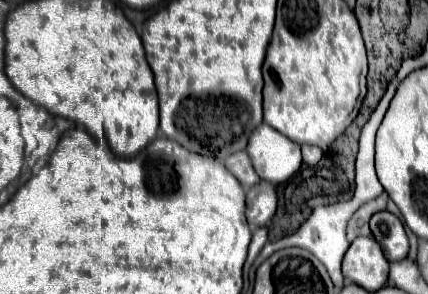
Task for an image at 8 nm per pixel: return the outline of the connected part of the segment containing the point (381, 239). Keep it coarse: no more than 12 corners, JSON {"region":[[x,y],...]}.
{"region":[[387,211],[373,215],[371,233],[389,261],[409,253],[403,223]]}

